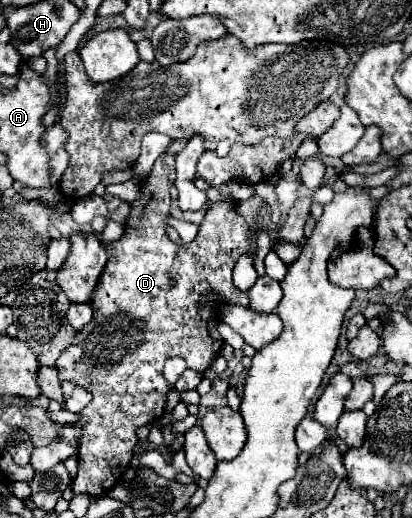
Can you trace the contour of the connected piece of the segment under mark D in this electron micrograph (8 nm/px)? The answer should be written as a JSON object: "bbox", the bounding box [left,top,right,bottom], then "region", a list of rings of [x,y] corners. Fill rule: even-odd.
{"bbox":[55,138,305,496],"region":[[[263,138],[253,146],[235,144],[225,158],[205,152],[197,164],[197,172],[211,186],[219,188],[225,200],[207,210],[197,238],[185,246],[173,244],[165,232],[169,216],[169,172],[175,168],[175,156],[165,152],[157,158],[153,172],[141,184],[139,198],[131,204],[125,234],[107,244],[109,260],[89,300],[93,318],[75,334],[71,346],[63,350],[55,364],[59,380],[73,382],[93,394],[93,400],[79,412],[81,418],[73,424],[81,428],[81,464],[73,479],[75,494],[105,496],[129,468],[133,450],[139,444],[137,428],[165,414],[167,394],[171,390],[163,378],[167,358],[181,356],[189,368],[205,372],[219,356],[223,340],[217,332],[217,310],[213,310],[213,318],[205,318],[197,302],[201,294],[215,290],[227,304],[247,306],[247,294],[233,284],[231,272],[239,256],[253,250],[253,244],[247,240],[247,222],[235,212],[225,184],[229,180],[257,184],[265,180],[265,174],[269,180],[283,160],[295,156],[305,138]]]}

